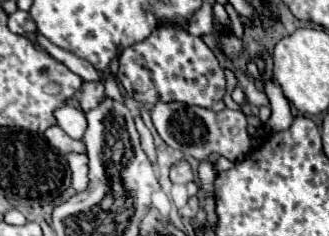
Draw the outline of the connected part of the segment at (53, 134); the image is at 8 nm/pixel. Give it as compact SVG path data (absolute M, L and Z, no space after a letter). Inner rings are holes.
M53 125L53 127L49 127L47 131L45 131L45 137L49 139L49 143L53 143L57 149L61 149L61 151L65 151L65 153L69 153L69 151L85 151L85 145L81 143L81 141L75 141L75 139L71 139L59 125Z

